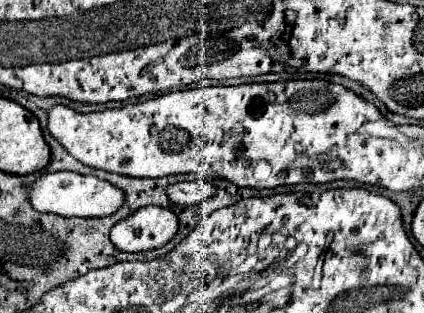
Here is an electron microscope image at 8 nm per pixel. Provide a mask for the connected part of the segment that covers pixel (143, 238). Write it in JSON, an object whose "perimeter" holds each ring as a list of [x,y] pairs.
{"perimeter":[[[146,207],[118,221],[110,239],[118,251],[148,251],[166,245],[178,231],[178,217],[170,209]]]}

